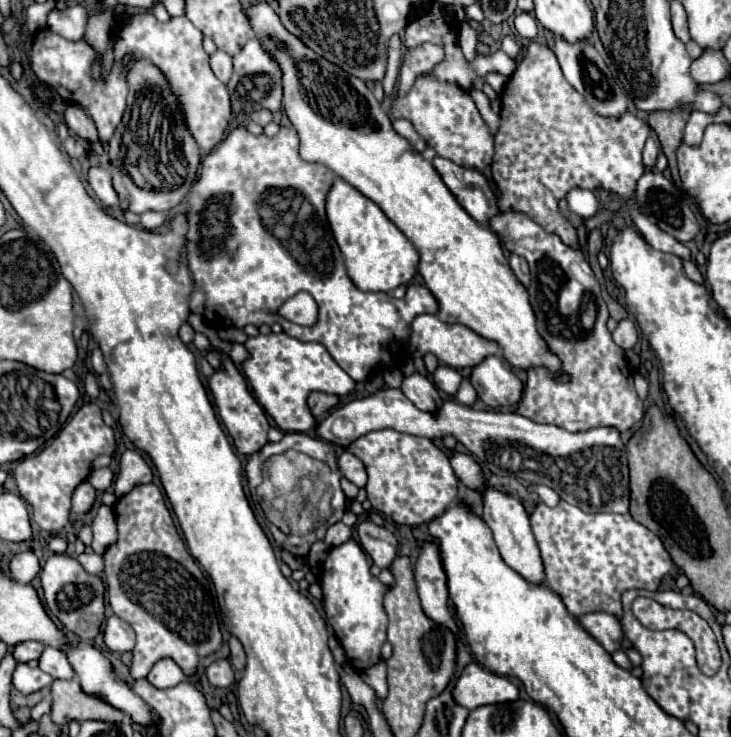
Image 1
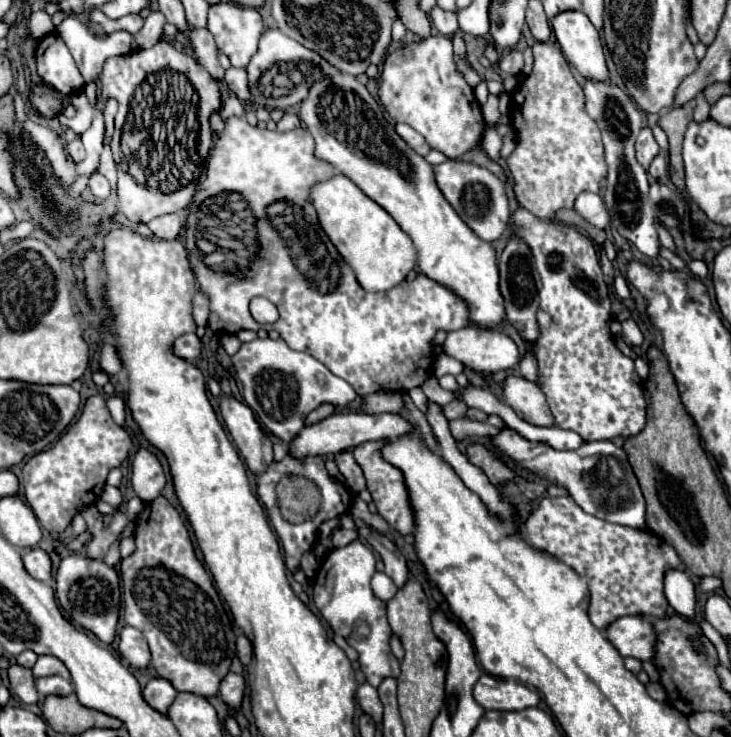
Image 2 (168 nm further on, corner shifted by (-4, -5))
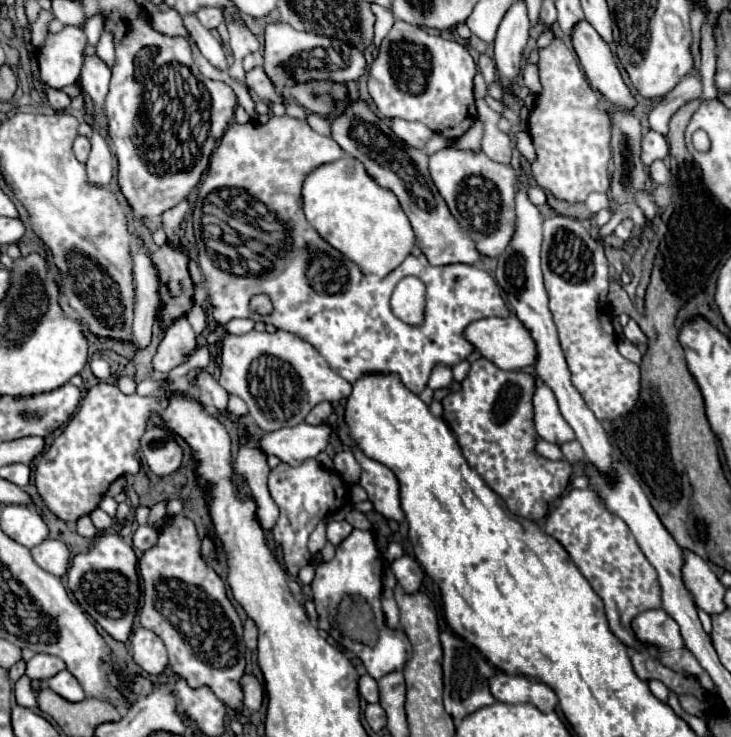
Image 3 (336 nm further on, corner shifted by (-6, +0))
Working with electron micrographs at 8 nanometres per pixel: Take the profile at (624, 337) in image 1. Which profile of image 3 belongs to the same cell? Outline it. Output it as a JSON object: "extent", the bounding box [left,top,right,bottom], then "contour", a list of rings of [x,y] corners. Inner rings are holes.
{"extent":[623,319,647,345],"contour":[[[629,319],[629,323],[623,327],[623,335],[625,335],[631,343],[635,343],[635,345],[641,345],[641,343],[647,341],[647,337],[643,335],[643,331],[639,329],[639,325],[637,325],[633,319]]]}

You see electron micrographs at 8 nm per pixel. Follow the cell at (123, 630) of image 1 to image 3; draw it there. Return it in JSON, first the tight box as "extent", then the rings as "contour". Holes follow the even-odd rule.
{"extent":[129,627,169,675],"contour":[[[139,627],[139,629],[133,629],[129,641],[131,641],[133,661],[143,671],[151,675],[161,675],[169,663],[165,655],[165,645],[161,643],[161,639],[153,631]]]}

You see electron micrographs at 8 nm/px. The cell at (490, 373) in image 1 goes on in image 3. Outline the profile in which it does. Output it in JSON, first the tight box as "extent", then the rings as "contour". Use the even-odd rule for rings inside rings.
{"extent":[533,383,575,445],"contour":[[[539,383],[533,393],[533,423],[539,437],[549,443],[561,445],[575,437],[573,429],[569,427],[569,423],[565,423],[559,413],[553,391],[549,391],[549,387],[545,387],[543,383]]]}

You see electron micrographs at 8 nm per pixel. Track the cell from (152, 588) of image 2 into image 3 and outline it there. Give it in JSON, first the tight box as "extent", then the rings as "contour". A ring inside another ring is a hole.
{"extent":[139,515,245,709],"contour":[[[173,515],[159,529],[157,543],[139,557],[139,579],[141,579],[141,611],[139,621],[145,629],[157,633],[169,655],[169,667],[175,675],[187,681],[189,687],[197,689],[207,685],[223,703],[233,709],[241,709],[241,689],[239,679],[245,671],[245,643],[241,619],[227,599],[225,585],[213,567],[201,557],[201,539],[197,535],[195,523],[189,517]]]}

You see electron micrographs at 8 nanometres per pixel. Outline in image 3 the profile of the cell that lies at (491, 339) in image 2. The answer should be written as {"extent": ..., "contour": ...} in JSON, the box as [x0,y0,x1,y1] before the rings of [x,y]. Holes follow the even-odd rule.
{"extent":[463,317,535,371],"contour":[[[489,317],[489,319],[479,319],[473,321],[465,327],[463,337],[481,353],[481,357],[489,359],[493,365],[497,365],[499,369],[505,371],[513,371],[513,369],[523,369],[527,365],[533,365],[535,359],[535,343],[529,335],[529,331],[525,331],[525,327],[521,327],[521,323],[517,323],[517,317]]]}

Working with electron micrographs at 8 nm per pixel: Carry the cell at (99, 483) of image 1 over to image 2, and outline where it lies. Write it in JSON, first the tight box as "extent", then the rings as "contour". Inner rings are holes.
{"extent":[101,486,123,508],"contour":[[[107,486],[103,490],[103,494],[101,494],[101,500],[105,500],[107,504],[111,504],[113,508],[119,508],[123,504],[123,496],[121,496],[121,492],[115,486]]]}

